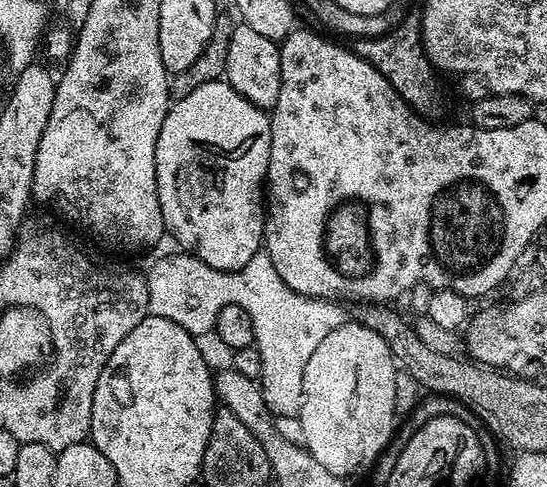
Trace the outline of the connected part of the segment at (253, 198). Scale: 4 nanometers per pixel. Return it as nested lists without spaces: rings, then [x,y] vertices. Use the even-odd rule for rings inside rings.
[[[225,81],[217,83],[205,83],[200,85],[200,89],[192,89],[188,97],[174,99],[170,107],[166,110],[164,125],[160,125],[160,137],[156,137],[156,185],[158,186],[158,196],[160,197],[160,213],[166,222],[166,229],[169,238],[174,238],[179,243],[183,252],[196,256],[200,261],[212,265],[212,269],[221,271],[238,271],[257,251],[264,247],[264,184],[266,181],[266,170],[268,169],[268,157],[270,156],[270,146],[272,145],[272,133],[270,132],[270,117],[263,108],[240,97],[236,89]]]

